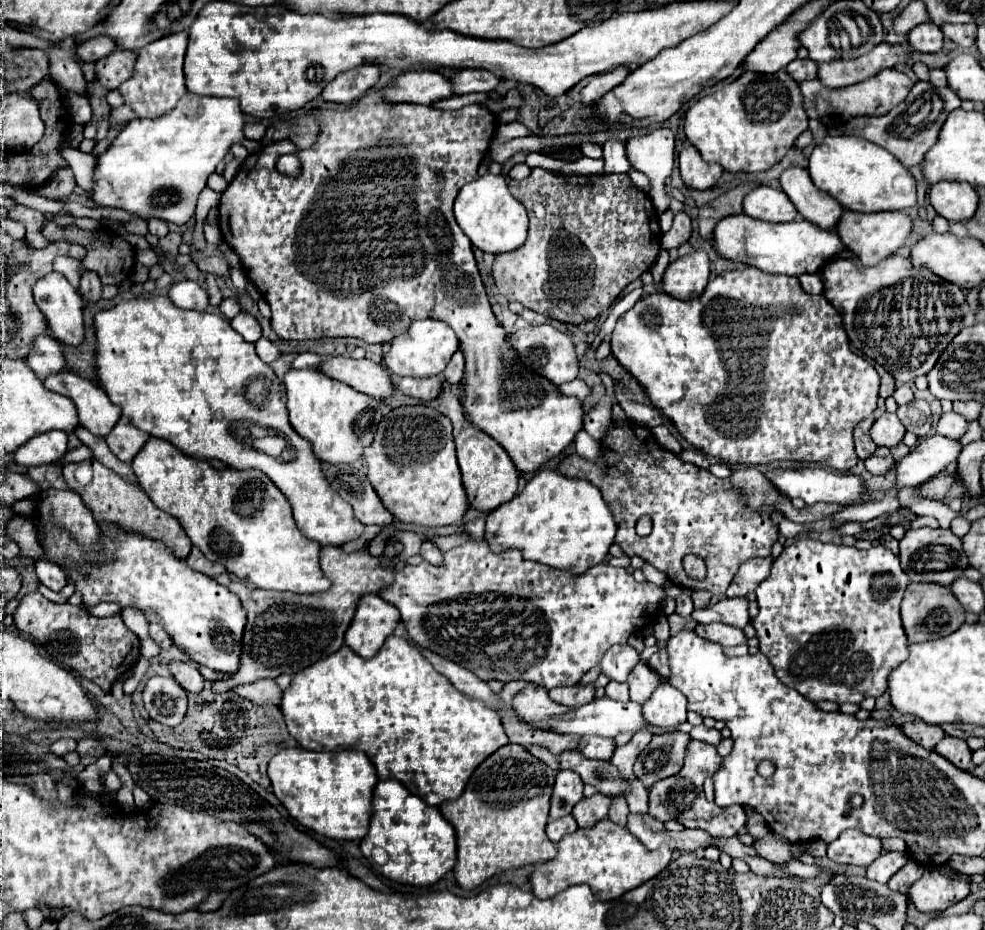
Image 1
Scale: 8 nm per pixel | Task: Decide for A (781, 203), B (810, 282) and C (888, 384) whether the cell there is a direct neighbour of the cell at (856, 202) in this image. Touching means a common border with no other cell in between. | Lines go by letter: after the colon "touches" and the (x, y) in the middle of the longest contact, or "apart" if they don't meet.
A: apart
B: apart
C: apart

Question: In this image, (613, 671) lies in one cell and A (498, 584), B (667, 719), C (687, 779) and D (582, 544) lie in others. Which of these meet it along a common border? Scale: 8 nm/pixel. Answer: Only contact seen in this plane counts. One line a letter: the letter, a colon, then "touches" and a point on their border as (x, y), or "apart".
A: touches (609, 648)
B: apart
C: apart
D: apart

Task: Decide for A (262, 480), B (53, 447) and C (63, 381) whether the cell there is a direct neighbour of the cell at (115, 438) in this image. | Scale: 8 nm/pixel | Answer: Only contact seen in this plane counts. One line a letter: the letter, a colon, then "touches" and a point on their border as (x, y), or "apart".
A: touches (140, 449)
B: apart
C: touches (112, 427)

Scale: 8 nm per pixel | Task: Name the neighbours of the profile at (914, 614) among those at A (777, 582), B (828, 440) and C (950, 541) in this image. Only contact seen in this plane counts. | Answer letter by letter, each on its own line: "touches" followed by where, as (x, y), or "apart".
A: touches (901, 616)
B: apart
C: touches (930, 582)

